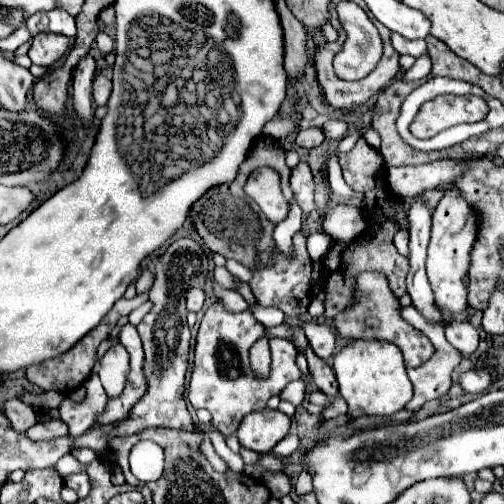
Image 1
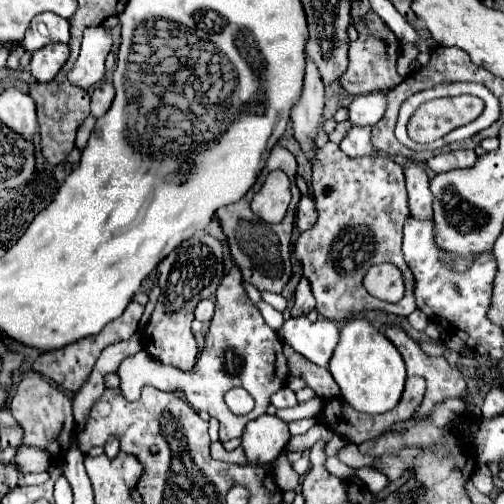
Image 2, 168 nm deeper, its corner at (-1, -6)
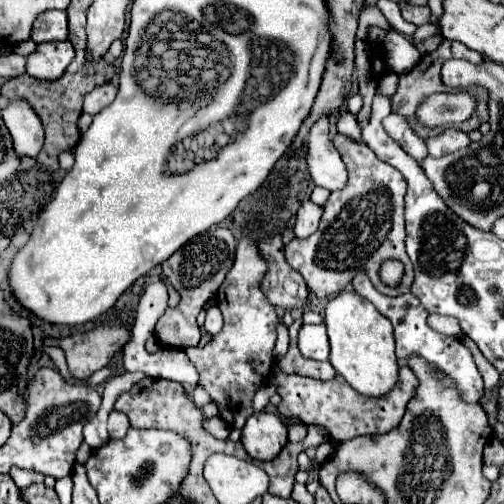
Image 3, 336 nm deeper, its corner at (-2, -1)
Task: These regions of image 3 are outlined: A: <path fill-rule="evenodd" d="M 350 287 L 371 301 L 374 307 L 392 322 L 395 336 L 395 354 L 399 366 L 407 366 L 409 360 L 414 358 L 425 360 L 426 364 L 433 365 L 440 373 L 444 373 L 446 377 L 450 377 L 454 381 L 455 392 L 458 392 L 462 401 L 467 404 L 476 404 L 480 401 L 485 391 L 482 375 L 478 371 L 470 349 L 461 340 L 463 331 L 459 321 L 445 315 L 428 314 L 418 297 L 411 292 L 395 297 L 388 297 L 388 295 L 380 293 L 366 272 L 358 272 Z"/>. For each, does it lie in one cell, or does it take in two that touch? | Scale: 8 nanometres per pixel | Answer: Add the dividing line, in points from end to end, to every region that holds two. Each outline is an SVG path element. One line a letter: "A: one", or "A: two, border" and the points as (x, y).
A: two, border (429, 314), (426, 317), (426, 321), (431, 328), (444, 334), (461, 338)

